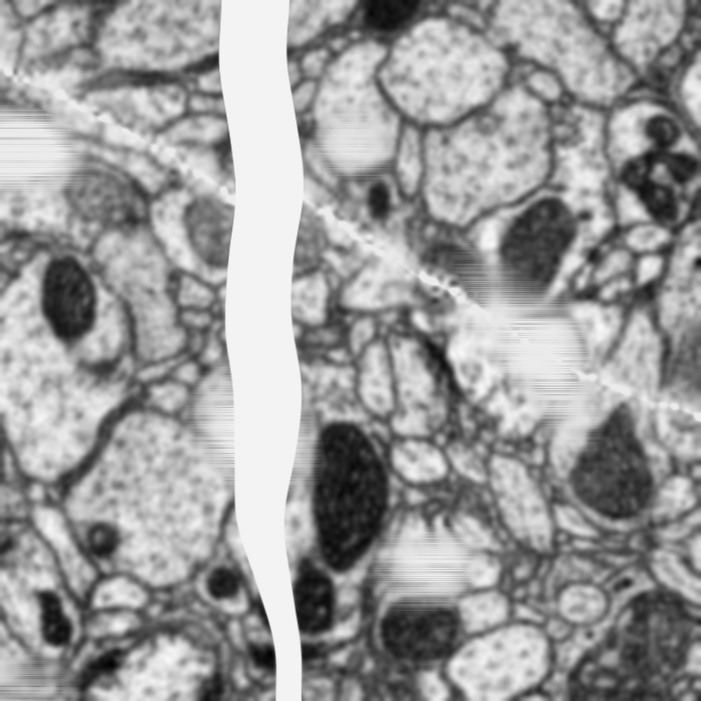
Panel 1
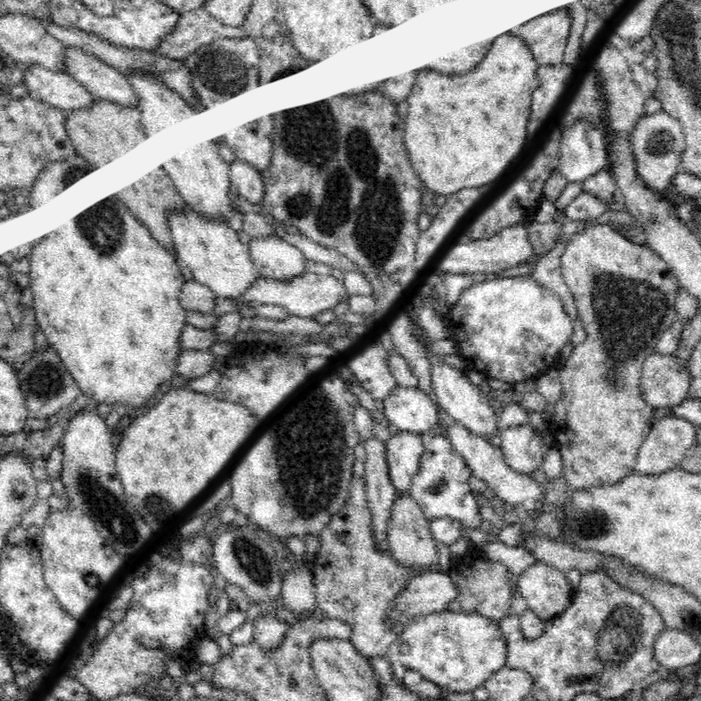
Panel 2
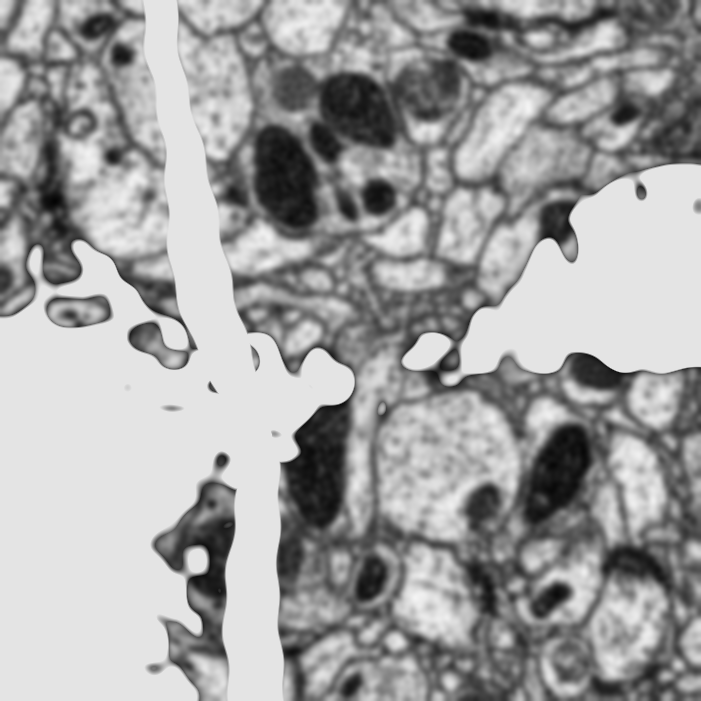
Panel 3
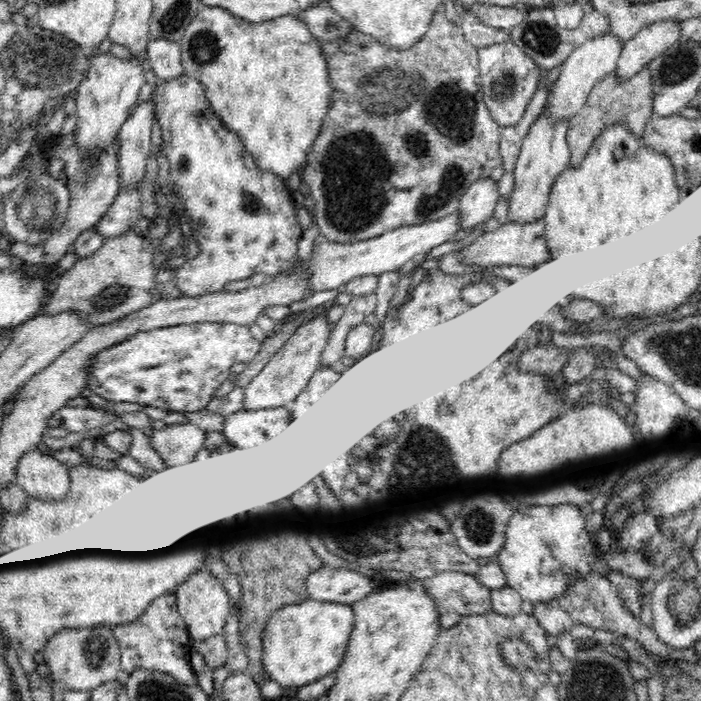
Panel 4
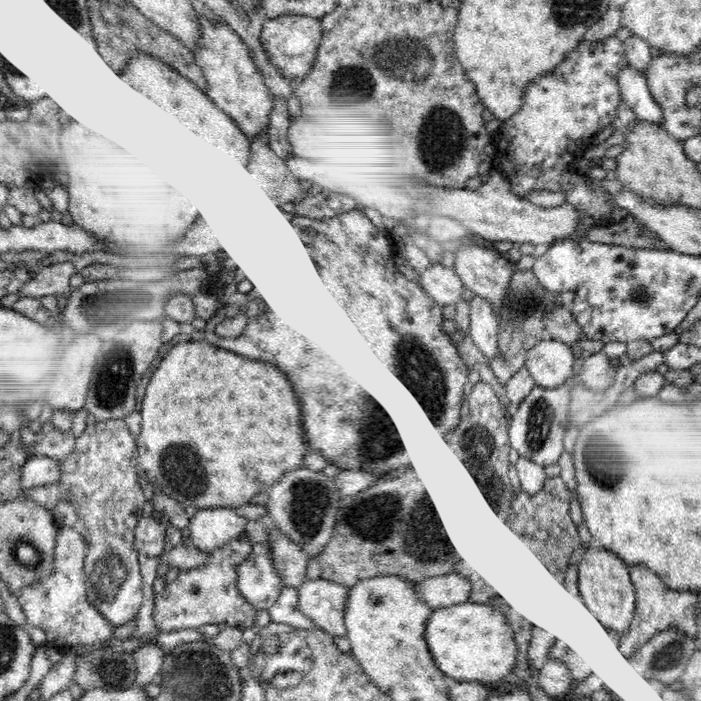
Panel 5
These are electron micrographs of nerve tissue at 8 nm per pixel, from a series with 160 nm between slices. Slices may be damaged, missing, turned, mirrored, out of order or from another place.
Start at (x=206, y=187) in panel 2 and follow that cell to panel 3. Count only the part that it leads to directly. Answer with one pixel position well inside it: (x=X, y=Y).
(x=498, y=126)

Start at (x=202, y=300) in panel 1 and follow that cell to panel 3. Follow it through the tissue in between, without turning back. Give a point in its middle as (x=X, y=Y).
(x=468, y=217)

